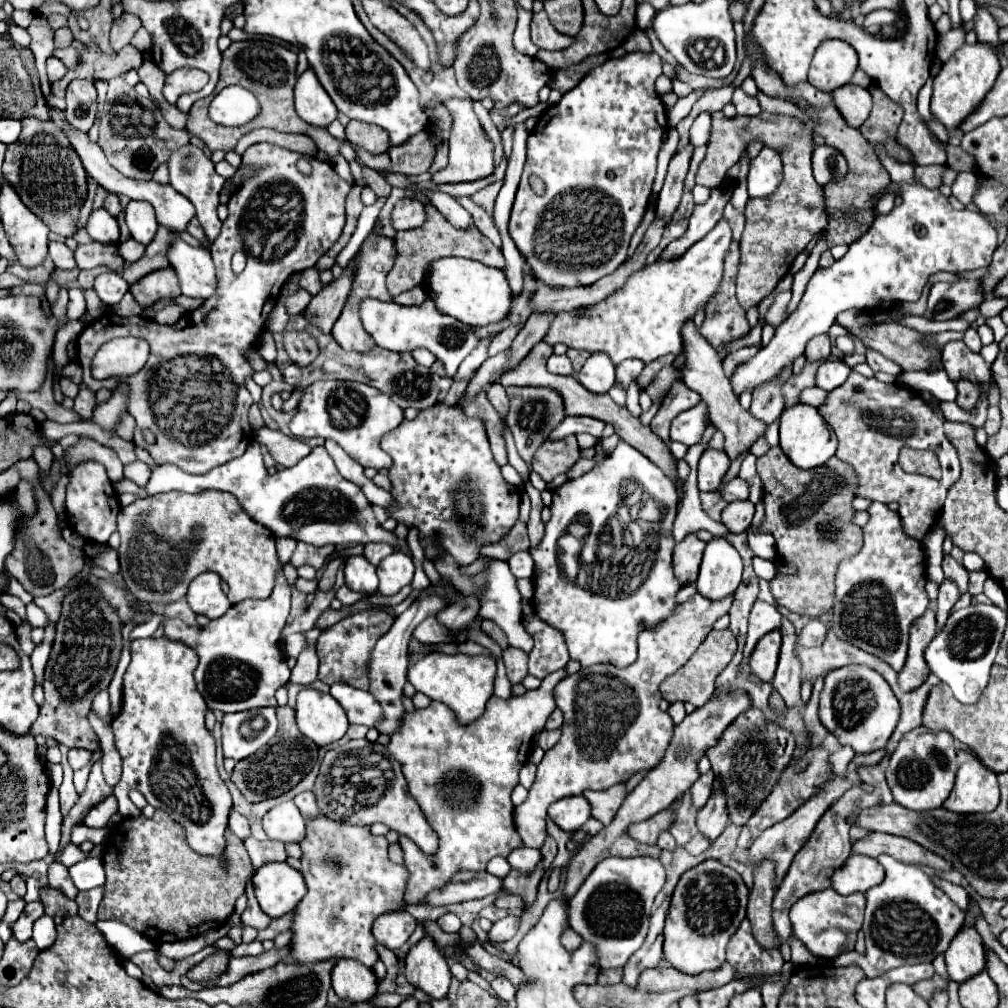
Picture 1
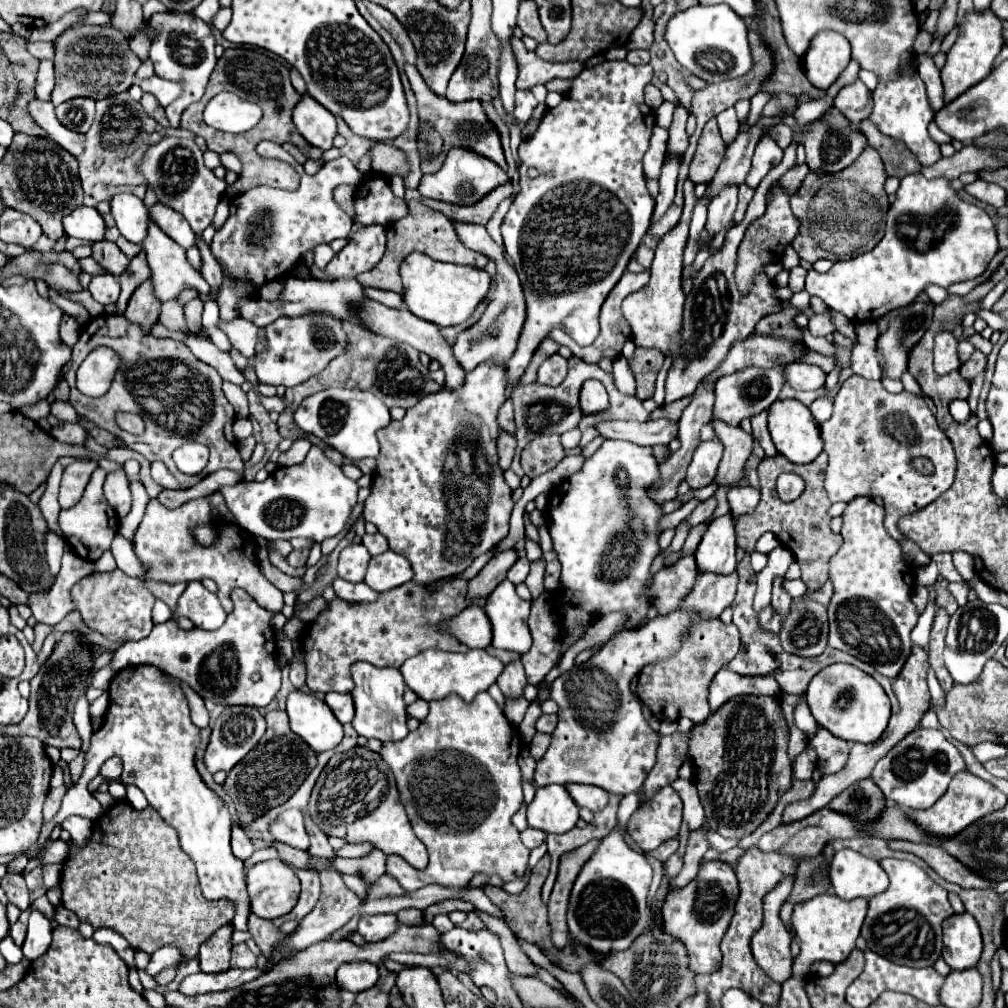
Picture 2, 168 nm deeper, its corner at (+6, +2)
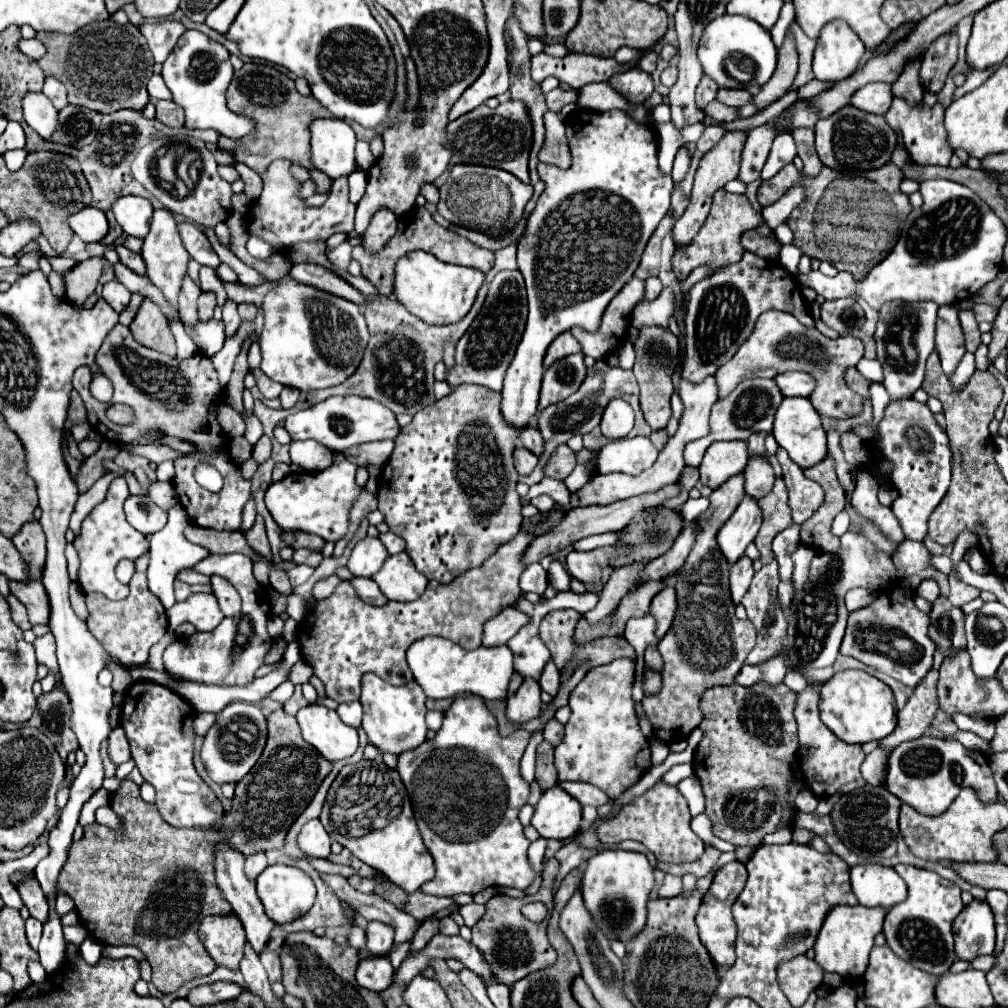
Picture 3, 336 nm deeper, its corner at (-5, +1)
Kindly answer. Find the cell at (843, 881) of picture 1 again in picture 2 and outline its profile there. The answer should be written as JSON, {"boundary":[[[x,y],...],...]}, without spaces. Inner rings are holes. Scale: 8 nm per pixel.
{"boundary":[[[842,849],[832,859],[830,883],[840,899],[870,899],[888,887],[888,875],[876,859]]]}

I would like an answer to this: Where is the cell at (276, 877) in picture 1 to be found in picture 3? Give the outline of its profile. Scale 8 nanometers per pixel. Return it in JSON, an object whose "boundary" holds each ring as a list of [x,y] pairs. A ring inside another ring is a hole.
{"boundary":[[[277,864],[277,866],[267,866],[257,876],[257,894],[259,894],[259,900],[265,906],[267,916],[277,924],[285,924],[285,922],[297,920],[299,916],[303,916],[313,906],[315,884],[303,870]]]}

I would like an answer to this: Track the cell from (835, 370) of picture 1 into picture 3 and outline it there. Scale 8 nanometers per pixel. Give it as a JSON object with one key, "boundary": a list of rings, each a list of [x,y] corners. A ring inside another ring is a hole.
{"boundary":[[[783,372],[773,380],[779,384],[783,396],[809,396],[815,388],[815,380],[805,372]]]}

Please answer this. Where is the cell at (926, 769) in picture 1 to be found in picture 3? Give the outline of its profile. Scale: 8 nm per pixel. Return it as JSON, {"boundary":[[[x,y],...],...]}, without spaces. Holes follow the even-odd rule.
{"boundary":[[[931,736],[903,742],[891,752],[885,786],[901,802],[927,816],[943,814],[963,788],[973,788],[983,802],[997,802],[997,788],[987,756],[967,750],[957,740],[939,740]]]}

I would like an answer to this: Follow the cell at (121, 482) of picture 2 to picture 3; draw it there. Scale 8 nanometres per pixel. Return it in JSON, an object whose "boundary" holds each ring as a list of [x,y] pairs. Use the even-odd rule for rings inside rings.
{"boundary":[[[129,496],[125,500],[125,514],[127,522],[143,536],[151,536],[159,532],[163,524],[167,524],[167,512],[163,512],[155,502],[141,496]]]}

